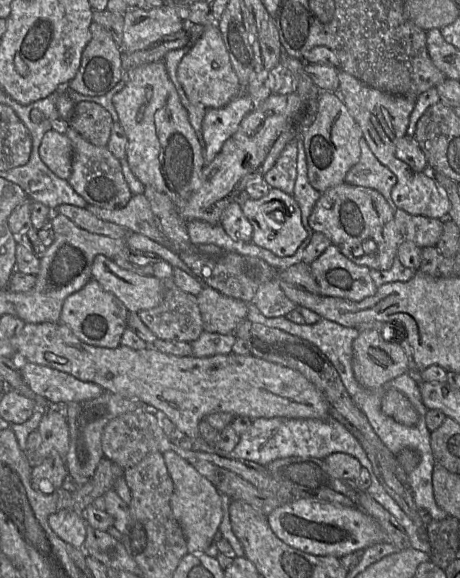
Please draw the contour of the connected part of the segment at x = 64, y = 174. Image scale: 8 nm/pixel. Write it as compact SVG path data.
M53 129L45 133L39 149L43 163L59 178L68 180L72 174L73 147L66 134Z

